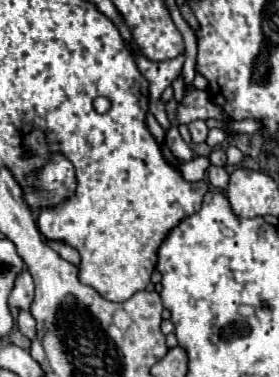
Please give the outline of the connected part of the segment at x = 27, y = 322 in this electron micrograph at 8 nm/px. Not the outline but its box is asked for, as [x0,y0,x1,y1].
[17,312,35,340]

